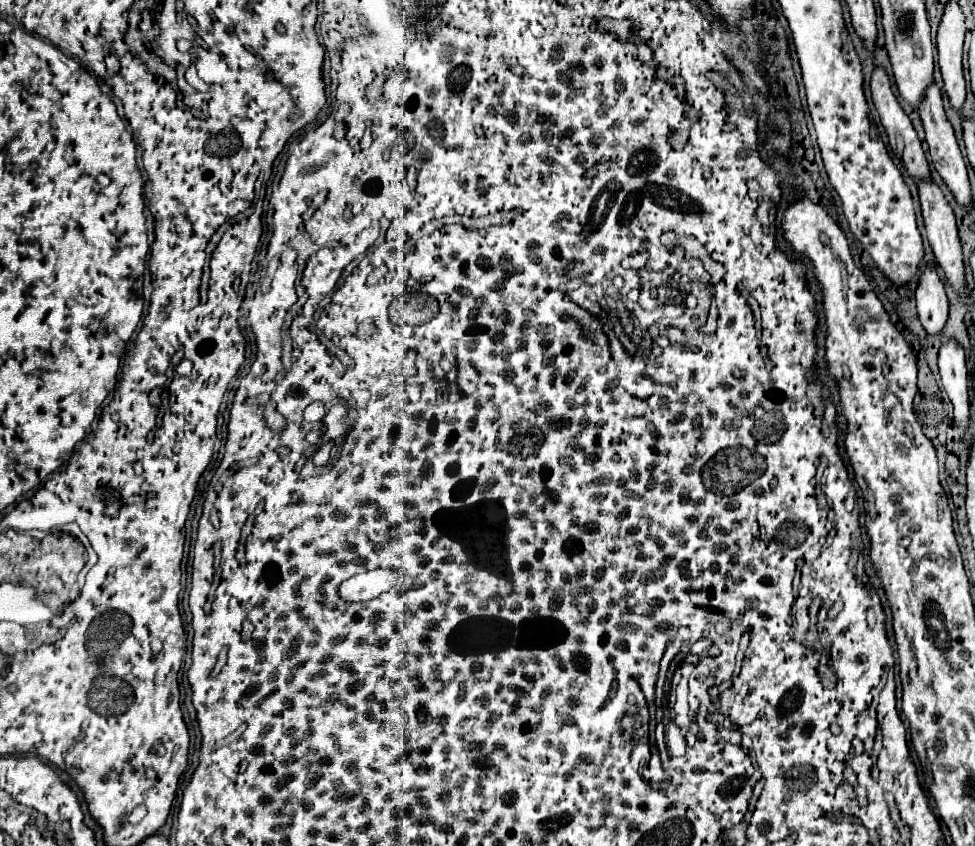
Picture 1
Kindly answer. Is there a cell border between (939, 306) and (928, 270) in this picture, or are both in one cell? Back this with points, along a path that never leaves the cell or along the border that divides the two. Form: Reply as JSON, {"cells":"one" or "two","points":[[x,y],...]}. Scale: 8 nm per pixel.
{"cells":"one","points":[[932,289]]}

